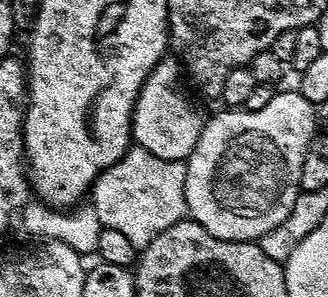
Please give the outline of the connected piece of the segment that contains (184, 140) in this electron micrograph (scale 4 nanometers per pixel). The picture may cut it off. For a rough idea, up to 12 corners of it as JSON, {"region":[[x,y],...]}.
{"region":[[165,55],[132,112],[139,148],[184,161],[205,118],[179,93],[182,69]]}

